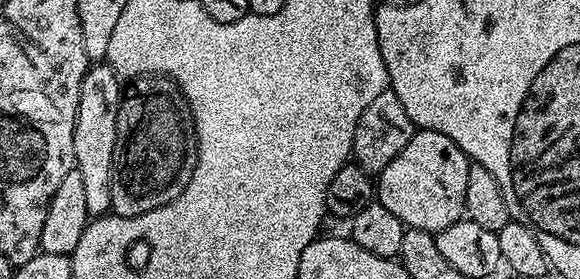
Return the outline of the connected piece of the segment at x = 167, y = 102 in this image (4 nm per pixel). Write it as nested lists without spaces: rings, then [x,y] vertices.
[[[149,75],[135,78],[129,85],[118,107],[112,164],[111,212],[117,218],[146,215],[154,207],[166,207],[170,199],[182,195],[196,166],[194,119],[176,82],[163,75]]]

